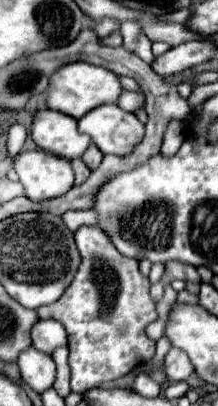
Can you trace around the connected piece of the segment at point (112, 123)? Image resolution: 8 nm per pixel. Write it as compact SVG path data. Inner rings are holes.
M102 104L78 120L80 132L88 134L104 154L128 156L144 136L144 124L116 104Z

